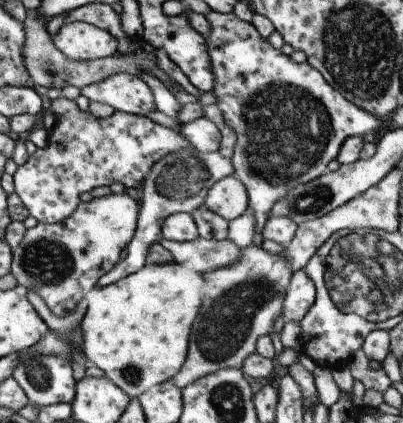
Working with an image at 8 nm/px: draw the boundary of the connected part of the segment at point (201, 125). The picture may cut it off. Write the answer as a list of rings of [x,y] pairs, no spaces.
[[[203,117],[181,124],[179,133],[195,152],[212,153],[219,148],[219,129]]]

